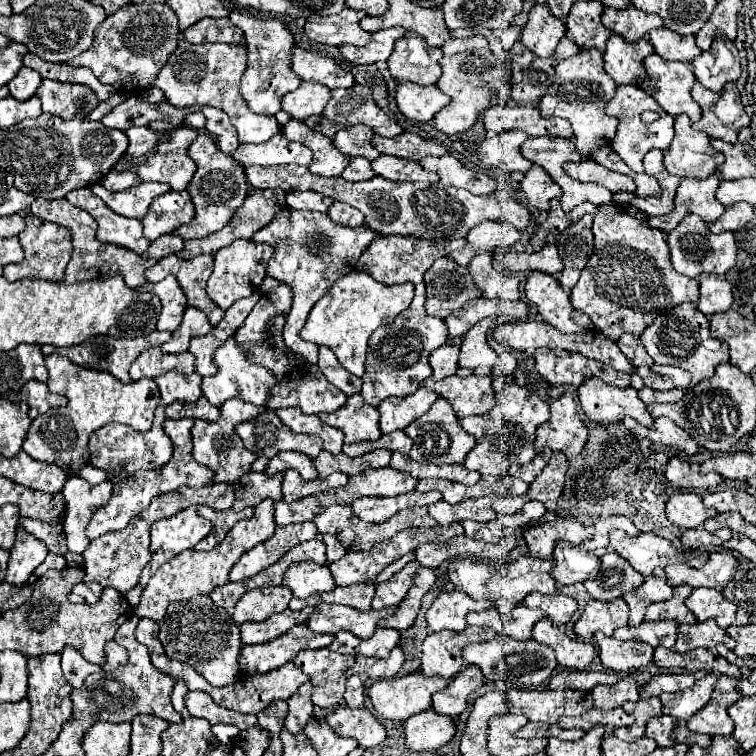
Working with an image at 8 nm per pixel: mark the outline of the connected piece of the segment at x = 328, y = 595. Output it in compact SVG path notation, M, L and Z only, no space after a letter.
M352 584L352 586L336 586L330 592L320 592L320 594L312 594L310 598L304 600L296 600L292 598L288 608L290 610L302 610L306 606L316 606L320 602L328 602L328 604L344 604L344 606L352 606L358 610L370 610L370 602L374 598L374 586L372 584Z

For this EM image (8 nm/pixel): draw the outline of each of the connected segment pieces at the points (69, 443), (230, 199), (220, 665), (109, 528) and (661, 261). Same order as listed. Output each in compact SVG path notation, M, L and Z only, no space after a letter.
M58 354L46 356L44 364L48 368L48 388L52 392L68 396L68 404L64 408L46 412L32 422L22 450L28 452L34 460L56 464L64 472L68 472L68 476L74 476L80 466L88 462L88 436L96 428L108 422L124 422L136 430L148 430L152 426L154 408L160 404L160 392L154 380L142 378L138 382L122 384L108 372L96 372L76 366L74 362Z
M200 132L200 136L192 142L188 154L198 166L198 170L188 186L188 192L196 206L196 216L190 224L182 224L176 230L176 234L180 234L184 240L204 238L212 232L218 232L224 224L230 222L232 214L244 204L244 198L248 196L248 182L244 176L244 168L230 154L224 154L222 150L218 150L218 146L214 144L210 134Z
M210 596L172 602L172 606L168 606L168 614L160 620L160 642L170 658L190 664L212 686L228 686L240 676L238 654L242 642L238 626L210 600Z
M166 418L164 422L164 432L172 438L174 442L174 454L170 458L170 462L162 468L162 472L136 472L130 478L124 478L122 482L118 482L112 488L112 498L110 502L106 502L106 506L98 506L96 510L92 510L92 518L88 522L86 528L86 536L90 540L106 534L106 532L114 532L114 530L122 530L128 526L128 522L140 514L154 496L172 492L180 486L190 486L190 488L202 488L202 486L210 486L212 484L212 470L208 470L206 466L200 466L194 458L192 458L192 436L190 436L190 428L192 428L194 420L192 418L182 418L182 420L172 420Z
M604 204L594 214L594 254L590 256L586 268L580 274L580 280L570 292L572 306L586 316L590 316L594 328L606 338L618 342L624 332L628 334L640 334L646 326L654 322L656 316L672 310L678 304L684 302L698 302L698 282L686 276L680 276L670 262L670 250L664 240L664 234L660 230L652 230L646 224L646 214L632 208L630 204Z

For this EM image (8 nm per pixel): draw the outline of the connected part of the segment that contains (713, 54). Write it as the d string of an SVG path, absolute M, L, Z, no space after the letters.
M716 36L712 48L692 60L692 70L704 88L720 92L726 82L734 82L740 76L738 50L724 36Z

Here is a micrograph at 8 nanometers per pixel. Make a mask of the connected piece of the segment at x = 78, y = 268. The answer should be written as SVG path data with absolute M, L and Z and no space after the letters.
M36 198L30 206L32 214L36 214L38 218L44 218L48 222L54 222L54 224L64 224L72 230L72 244L74 244L74 250L72 250L72 260L68 262L68 268L66 268L66 276L64 276L64 282L66 284L72 284L72 282L80 282L80 280L100 280L100 278L110 278L114 274L122 274L126 284L130 288L140 288L146 278L144 278L144 270L150 268L156 260L146 260L142 256L138 256L136 252L132 250L124 250L122 246L112 246L112 244L104 244L104 242L98 242L96 240L96 220L72 206L66 198L62 200L44 200L44 198Z

